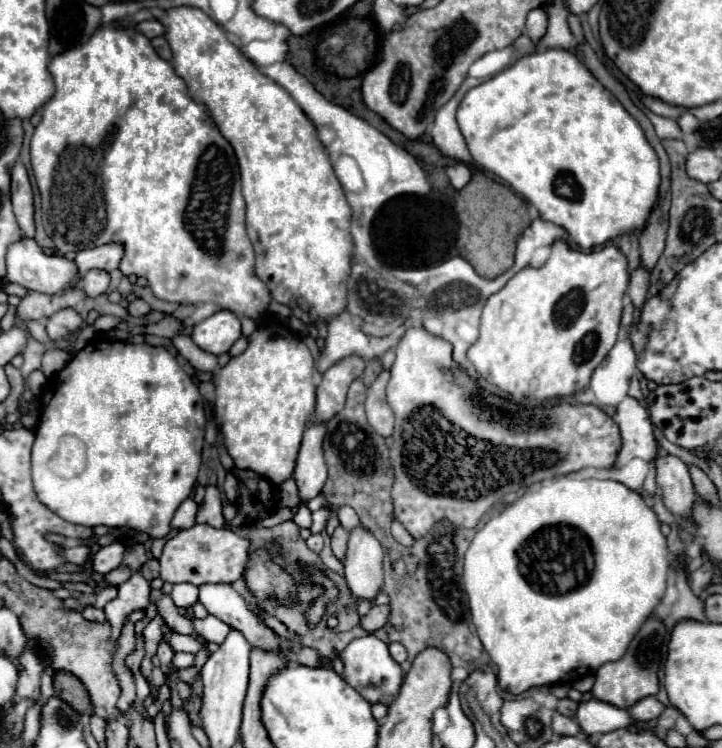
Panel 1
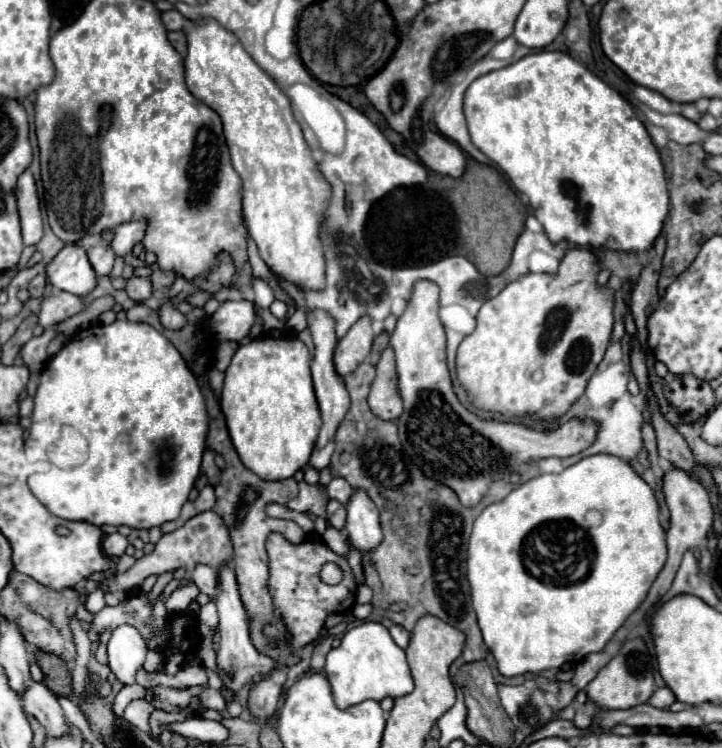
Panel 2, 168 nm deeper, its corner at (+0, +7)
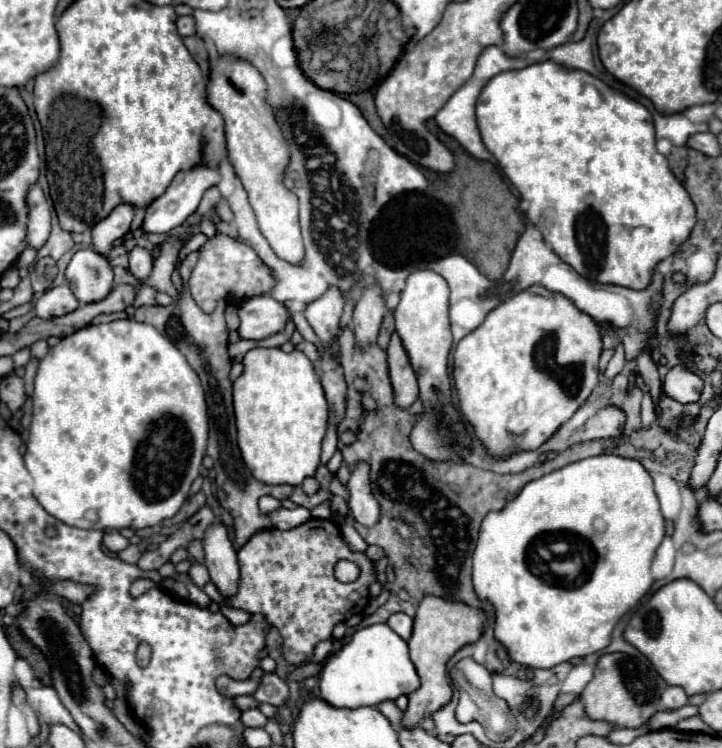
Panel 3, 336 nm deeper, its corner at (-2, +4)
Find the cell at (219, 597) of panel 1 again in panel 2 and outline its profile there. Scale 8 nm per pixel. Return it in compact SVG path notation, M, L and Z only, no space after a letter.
M197 565L191 573L193 583L199 587L201 593L205 593L211 601L217 599L217 571L207 565Z

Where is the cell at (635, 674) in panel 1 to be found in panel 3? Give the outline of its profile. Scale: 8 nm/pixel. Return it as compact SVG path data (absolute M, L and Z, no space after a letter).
M603 654L597 660L595 676L581 692L581 702L591 720L601 720L617 728L639 728L659 710L659 688L651 664L643 656Z

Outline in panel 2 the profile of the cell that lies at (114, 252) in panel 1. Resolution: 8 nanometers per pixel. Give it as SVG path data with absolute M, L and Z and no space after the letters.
M131 221L131 223L123 223L119 227L113 229L113 239L111 239L111 249L117 257L125 257L135 243L141 241L145 231L145 223L143 221Z

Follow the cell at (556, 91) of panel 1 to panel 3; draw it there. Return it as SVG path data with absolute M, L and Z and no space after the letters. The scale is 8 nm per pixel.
M547 60L539 64L531 64L523 70L511 70L511 72L501 72L495 78L489 80L489 84L483 88L479 102L477 102L477 122L481 130L483 144L487 150L495 156L495 160L501 170L503 170L510 184L521 194L521 198L527 204L527 218L533 222L533 226L541 232L543 240L553 248L553 252L569 264L575 272L579 272L583 278L587 278L591 284L617 284L617 286L627 286L633 290L645 290L651 284L651 276L655 272L655 266L673 256L677 248L689 238L695 222L697 222L697 212L695 204L689 198L687 190L683 184L675 178L675 174L669 170L667 158L657 152L655 148L655 128L651 122L651 112L627 98L625 94L615 92L607 84L603 84L599 78L587 74L587 72L575 72L575 70L565 70L559 64Z

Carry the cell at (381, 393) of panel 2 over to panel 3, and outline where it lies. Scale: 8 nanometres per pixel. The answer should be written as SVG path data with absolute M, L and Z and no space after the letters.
M393 332L391 336L387 352L389 352L389 374L395 390L395 402L401 408L409 408L419 396L419 386L415 370L407 358L407 352L403 350L403 342L397 332Z

